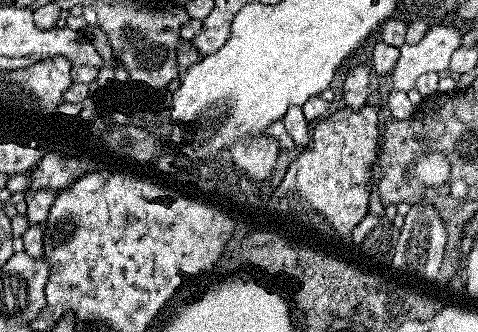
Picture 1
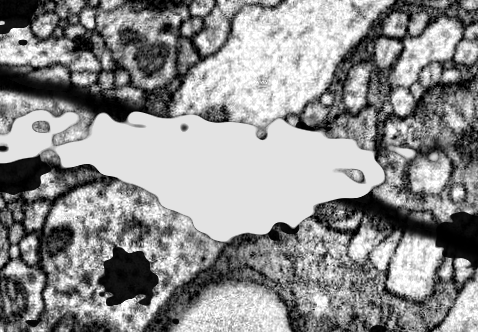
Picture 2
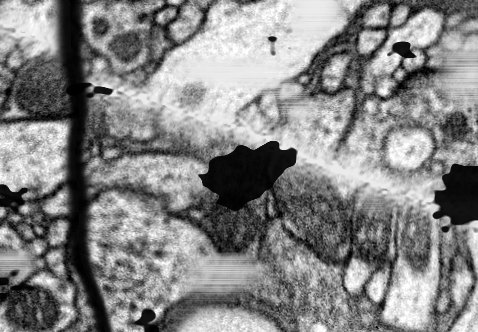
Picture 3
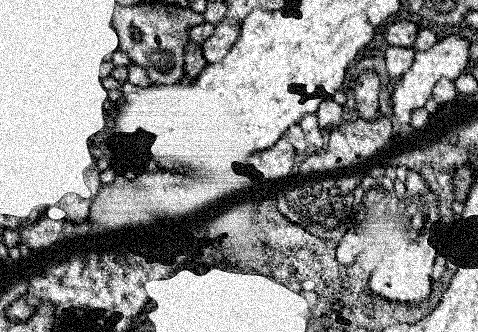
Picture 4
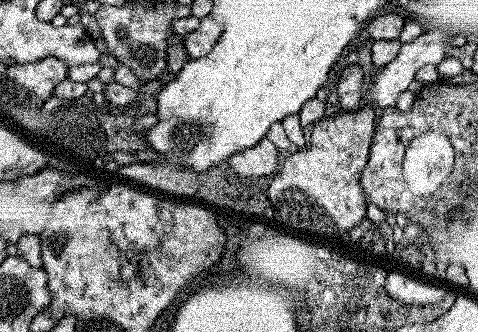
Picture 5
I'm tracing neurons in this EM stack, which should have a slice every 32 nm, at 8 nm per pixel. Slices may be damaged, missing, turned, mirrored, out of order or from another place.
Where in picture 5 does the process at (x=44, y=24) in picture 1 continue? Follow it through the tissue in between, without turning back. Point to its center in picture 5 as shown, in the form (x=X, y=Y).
(x=49, y=7)

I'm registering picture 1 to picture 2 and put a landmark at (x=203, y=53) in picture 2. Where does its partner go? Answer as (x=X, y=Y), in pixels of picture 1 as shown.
(x=202, y=54)

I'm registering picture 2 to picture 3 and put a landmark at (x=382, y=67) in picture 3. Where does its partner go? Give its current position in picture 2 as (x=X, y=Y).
(x=399, y=82)

